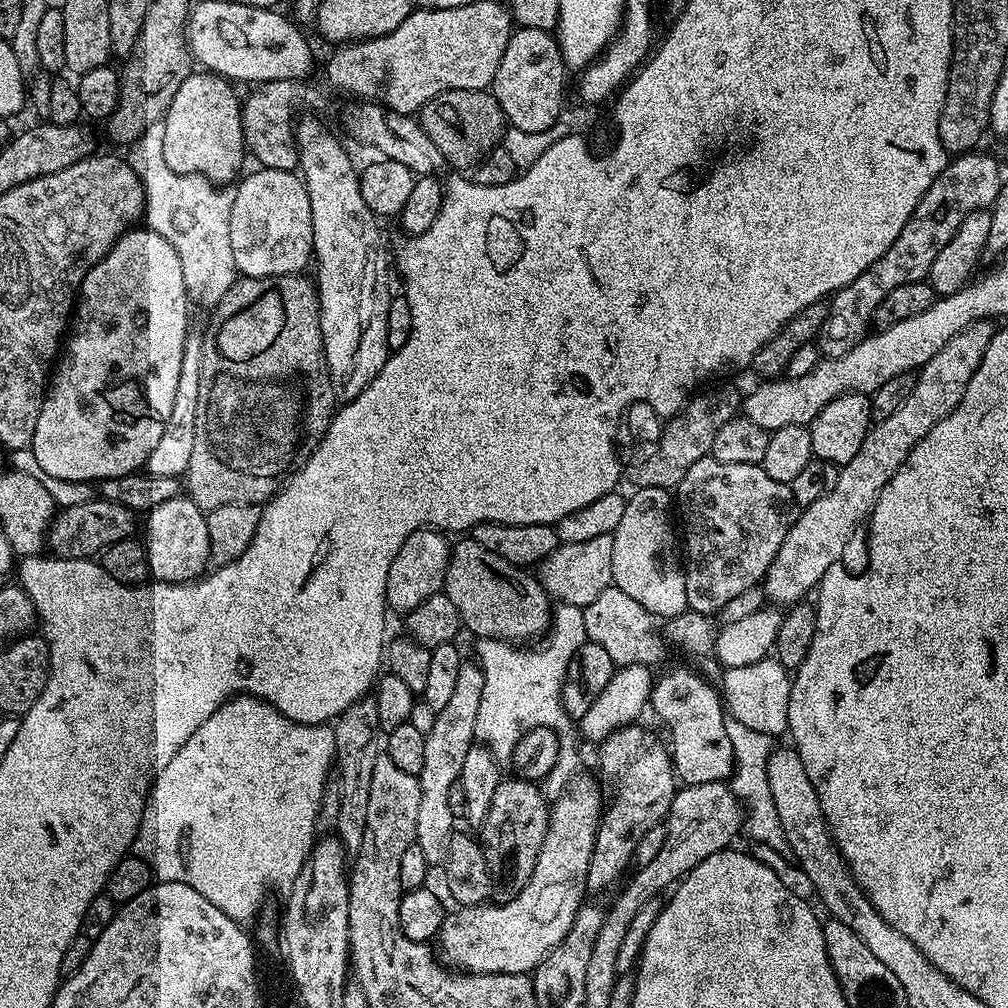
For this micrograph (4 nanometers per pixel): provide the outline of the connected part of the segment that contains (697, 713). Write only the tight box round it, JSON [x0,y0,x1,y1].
[650,668,735,785]

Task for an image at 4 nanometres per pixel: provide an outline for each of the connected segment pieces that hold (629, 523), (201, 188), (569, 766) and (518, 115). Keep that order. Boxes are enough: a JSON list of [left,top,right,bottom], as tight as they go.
[[611,488,689,618],[126,123,238,306],[475,603,587,798],[490,27,566,132]]

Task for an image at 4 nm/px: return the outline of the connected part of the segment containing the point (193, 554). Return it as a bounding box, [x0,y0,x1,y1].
[142,494,210,584]

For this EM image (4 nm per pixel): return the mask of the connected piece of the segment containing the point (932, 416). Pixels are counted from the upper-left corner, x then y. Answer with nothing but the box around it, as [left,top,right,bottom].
[762,320,993,606]

